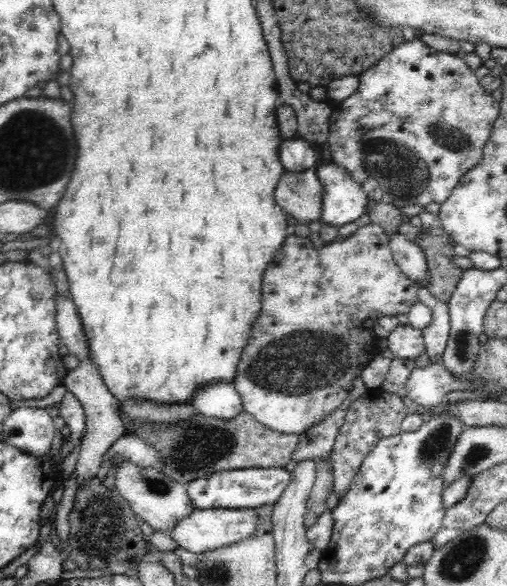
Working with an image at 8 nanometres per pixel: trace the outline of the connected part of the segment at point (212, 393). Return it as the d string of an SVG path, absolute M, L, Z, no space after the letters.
M213 381L195 389L191 404L203 416L219 420L235 420L244 412L241 395L230 381Z

